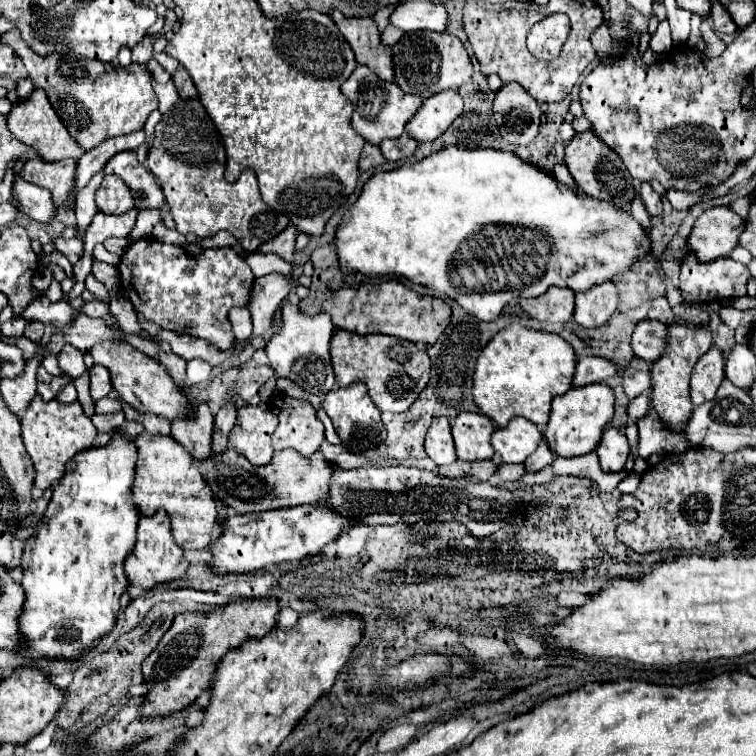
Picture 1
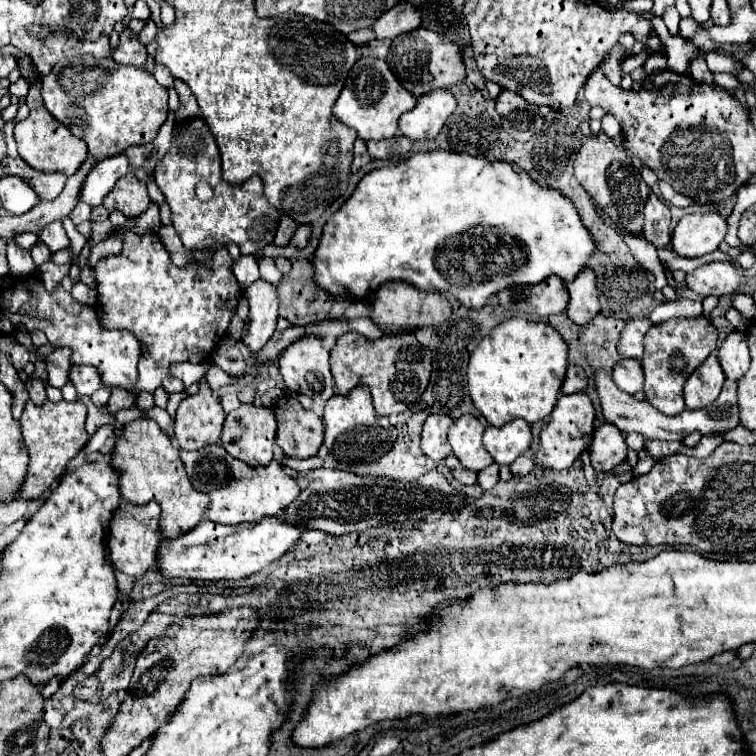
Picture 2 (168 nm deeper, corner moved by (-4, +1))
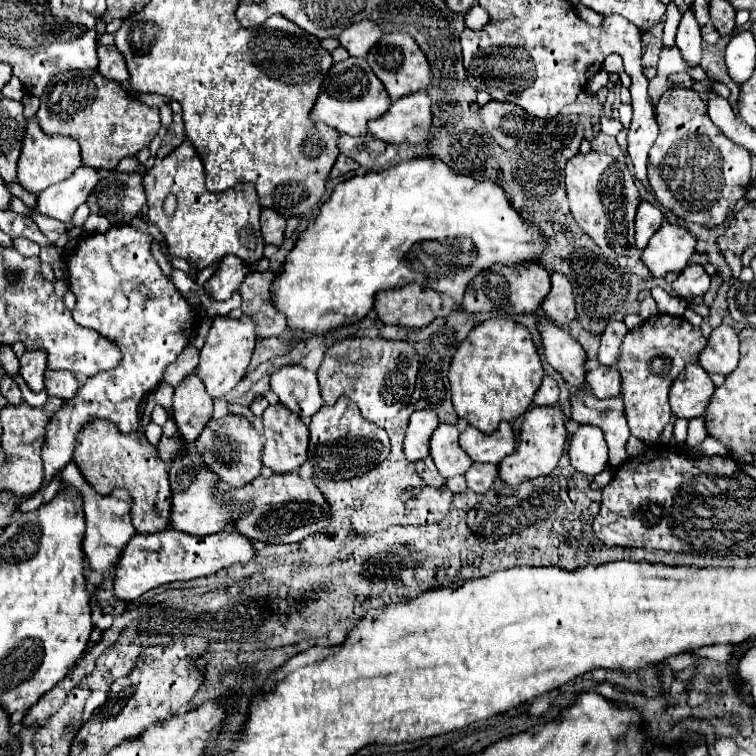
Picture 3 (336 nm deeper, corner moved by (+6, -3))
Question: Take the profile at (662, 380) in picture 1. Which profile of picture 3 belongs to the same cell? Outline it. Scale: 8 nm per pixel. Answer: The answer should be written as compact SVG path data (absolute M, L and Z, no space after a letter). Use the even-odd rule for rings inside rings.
M657 314L647 318L639 328L629 330L621 344L621 356L617 368L621 374L621 398L625 404L625 418L633 436L655 444L665 424L671 420L671 408L667 402L669 388L679 376L681 368L697 362L697 352L705 348L705 336L701 328L691 326L681 316Z

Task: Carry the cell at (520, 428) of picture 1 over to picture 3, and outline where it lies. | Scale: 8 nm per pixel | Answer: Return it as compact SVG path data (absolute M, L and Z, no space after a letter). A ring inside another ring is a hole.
M501 422L493 434L477 432L477 428L467 426L459 436L459 446L473 462L499 464L515 448L515 434L509 422Z

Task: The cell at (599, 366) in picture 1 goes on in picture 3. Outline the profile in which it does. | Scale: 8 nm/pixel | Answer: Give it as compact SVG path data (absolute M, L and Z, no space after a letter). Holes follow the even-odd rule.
M545 376L537 394L533 396L533 406L555 406L557 400L559 400L557 382L551 376Z

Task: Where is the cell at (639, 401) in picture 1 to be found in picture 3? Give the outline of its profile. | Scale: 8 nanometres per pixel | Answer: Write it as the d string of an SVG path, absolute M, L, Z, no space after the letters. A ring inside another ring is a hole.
M589 388L577 390L571 398L571 418L577 424L593 424L599 426L605 434L605 442L609 448L609 466L617 468L627 460L625 444L629 428L625 424L625 416L621 412L621 396L599 400L593 396Z

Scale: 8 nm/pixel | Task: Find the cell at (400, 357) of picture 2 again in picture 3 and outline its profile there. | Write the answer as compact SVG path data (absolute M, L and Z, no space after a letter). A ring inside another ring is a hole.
M359 338L341 340L327 348L323 362L317 370L317 380L325 406L333 406L339 396L349 396L361 410L361 416L369 422L395 418L401 406L405 406L415 388L419 360L417 352L407 342L387 338Z

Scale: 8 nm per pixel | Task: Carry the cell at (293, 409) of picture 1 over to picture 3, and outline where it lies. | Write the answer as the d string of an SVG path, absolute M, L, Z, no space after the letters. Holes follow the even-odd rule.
M269 406L263 414L265 448L261 462L277 474L295 472L307 460L309 430L285 406Z

